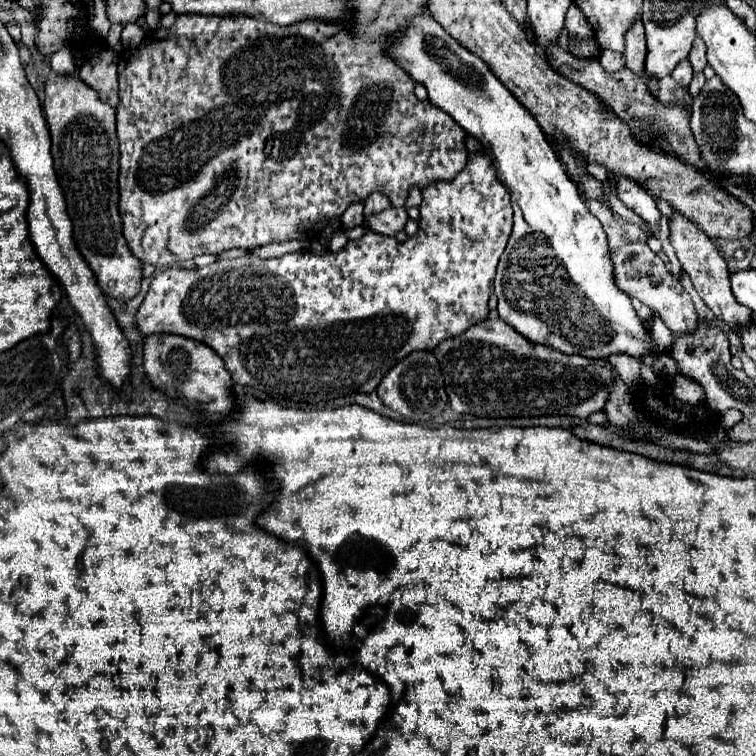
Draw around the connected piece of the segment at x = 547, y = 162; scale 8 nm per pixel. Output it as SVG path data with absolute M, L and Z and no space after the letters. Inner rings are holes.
M418 16L408 24L406 34L390 44L390 54L416 82L422 82L428 90L428 100L448 112L458 124L476 140L482 142L486 154L494 160L498 180L512 194L514 228L504 254L500 256L496 272L496 296L498 314L514 330L526 336L534 344L548 344L566 354L582 354L588 358L608 358L610 354L628 354L636 360L652 358L654 372L658 376L678 376L678 364L674 364L672 350L654 352L654 338L644 326L644 320L636 314L630 296L622 292L614 280L614 262L610 260L610 248L606 232L600 220L588 210L586 200L578 184L568 176L566 166L550 146L542 128L534 116L514 98L512 92L490 72L490 68L472 52L462 48L434 18Z

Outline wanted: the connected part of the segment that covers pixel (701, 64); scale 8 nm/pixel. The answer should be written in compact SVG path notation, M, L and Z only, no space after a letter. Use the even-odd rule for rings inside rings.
M698 38L692 46L692 52L688 56L692 68L694 68L694 74L700 74L706 66L708 66L708 60L706 60L706 46L704 46L704 40Z

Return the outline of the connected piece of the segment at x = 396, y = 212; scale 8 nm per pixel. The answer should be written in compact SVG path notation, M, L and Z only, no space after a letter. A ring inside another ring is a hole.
M388 208L376 216L364 218L364 226L368 226L374 232L386 234L386 236L394 236L400 230L404 230L406 222L408 222L406 208Z

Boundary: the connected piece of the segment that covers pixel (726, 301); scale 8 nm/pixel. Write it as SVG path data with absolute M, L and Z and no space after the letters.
M678 214L670 220L670 240L676 250L676 256L682 264L682 270L690 276L694 288L698 290L700 298L704 304L714 312L718 320L724 320L732 332L736 332L740 326L750 326L752 324L752 312L750 308L744 308L734 300L734 292L730 288L730 270L726 260L720 256L718 248L712 244L712 240L698 228L694 226L686 216Z

